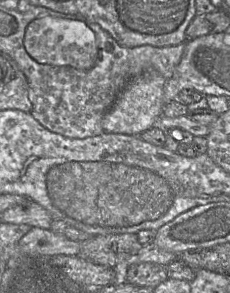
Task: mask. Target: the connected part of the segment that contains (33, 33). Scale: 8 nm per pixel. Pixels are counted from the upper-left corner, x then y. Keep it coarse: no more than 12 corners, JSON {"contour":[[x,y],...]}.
{"contour":[[31,21],[24,47],[35,61],[91,69],[96,35],[84,22]]}

